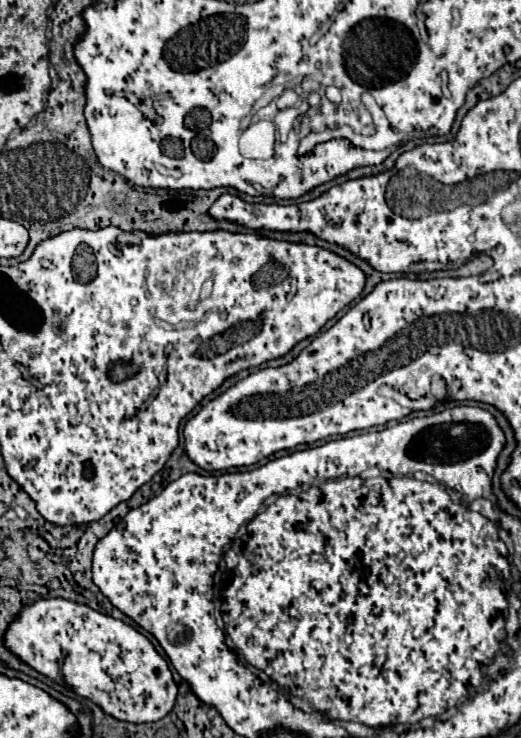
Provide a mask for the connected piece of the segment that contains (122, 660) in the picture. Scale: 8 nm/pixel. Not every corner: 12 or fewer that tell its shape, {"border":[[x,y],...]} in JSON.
{"border":[[24,604],[4,646],[118,720],[178,694],[146,636],[86,604]]}

